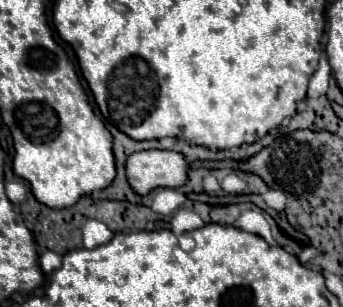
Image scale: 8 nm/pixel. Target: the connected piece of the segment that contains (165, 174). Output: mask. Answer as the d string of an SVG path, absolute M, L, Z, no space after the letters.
M139 151L127 159L127 177L139 195L157 187L183 187L189 181L189 163L177 151Z

